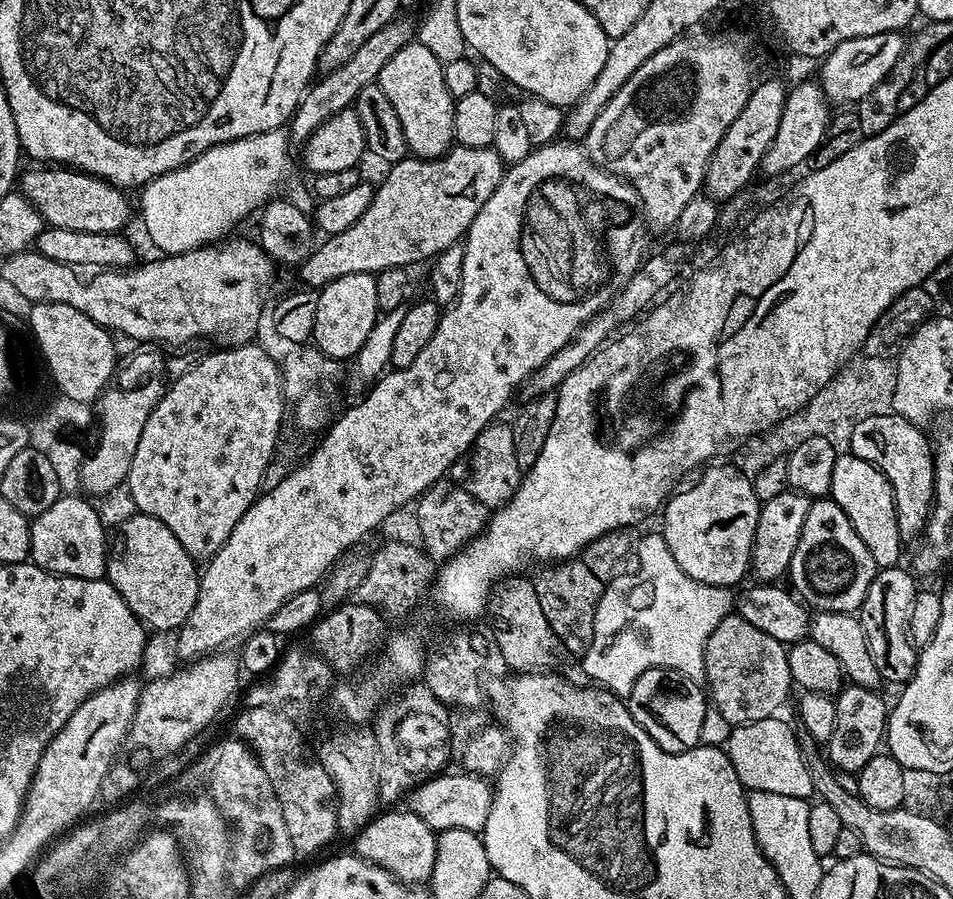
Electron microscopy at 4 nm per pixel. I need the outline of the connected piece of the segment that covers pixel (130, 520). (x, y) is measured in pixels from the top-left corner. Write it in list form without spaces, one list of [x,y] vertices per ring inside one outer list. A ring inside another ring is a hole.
[[[135,514],[122,521],[111,537],[106,579],[116,587],[118,594],[122,594],[126,606],[130,606],[141,624],[155,631],[170,631],[179,630],[186,618],[190,618],[190,610],[194,610],[194,602],[198,598],[200,572],[197,561],[186,554],[182,542],[178,542],[178,538],[174,538],[174,534],[170,534],[170,530],[162,526],[158,518]]]

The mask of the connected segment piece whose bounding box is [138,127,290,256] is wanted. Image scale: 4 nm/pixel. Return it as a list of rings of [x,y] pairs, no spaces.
[[[287,127],[259,132],[246,138],[231,140],[208,148],[198,158],[178,170],[156,176],[149,184],[143,185],[139,193],[138,216],[144,219],[144,228],[161,253],[177,256],[179,252],[189,252],[219,241],[235,224],[240,224],[252,211],[255,213],[273,199],[276,187],[288,172],[288,144],[290,132]]]

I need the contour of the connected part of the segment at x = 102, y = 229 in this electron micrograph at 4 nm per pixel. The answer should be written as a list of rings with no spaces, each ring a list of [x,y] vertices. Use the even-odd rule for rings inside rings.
[[[34,166],[36,168],[24,171],[18,178],[19,192],[30,201],[35,210],[39,212],[43,221],[51,228],[62,228],[78,232],[90,233],[119,233],[128,224],[128,219],[134,216],[134,204],[128,201],[129,193],[125,189],[116,187],[115,184],[102,180],[100,177],[91,176],[82,171],[69,168],[50,166]]]

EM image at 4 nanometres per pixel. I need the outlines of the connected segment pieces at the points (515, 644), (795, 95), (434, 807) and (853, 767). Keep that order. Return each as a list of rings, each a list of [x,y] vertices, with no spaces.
[[[508,578],[492,589],[488,598],[486,620],[492,623],[490,635],[493,642],[502,650],[505,665],[515,673],[543,672],[555,673],[569,659],[569,652],[550,630],[546,614],[542,614],[542,605],[538,603],[536,585],[531,579]]]
[[[815,79],[804,80],[787,89],[782,110],[782,122],[778,126],[778,134],[774,142],[766,150],[766,154],[759,164],[759,171],[768,176],[780,176],[791,168],[802,165],[815,153],[821,144],[825,143],[829,135],[828,107],[830,101]]]
[[[447,772],[433,776],[425,784],[415,785],[407,793],[407,811],[418,814],[418,818],[422,818],[422,822],[426,822],[426,826],[430,826],[437,834],[446,830],[483,833],[486,818],[490,818],[493,785],[485,777],[474,776],[471,772]]]
[[[848,684],[840,689],[835,697],[837,716],[834,717],[834,734],[830,734],[826,745],[827,759],[833,769],[858,773],[870,758],[874,758],[882,748],[888,726],[889,705],[884,705],[881,693],[875,688],[863,688],[857,684]]]

